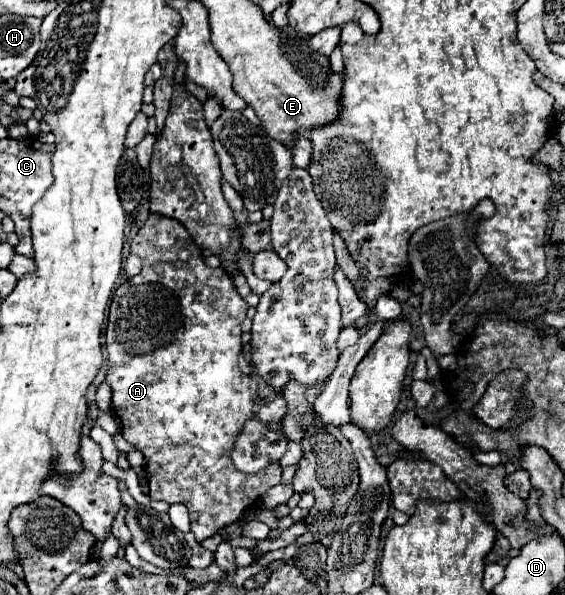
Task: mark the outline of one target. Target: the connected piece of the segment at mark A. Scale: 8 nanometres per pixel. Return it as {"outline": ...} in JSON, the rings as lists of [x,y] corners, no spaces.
{"outline":[[[151,213],[145,225],[129,241],[129,253],[141,257],[143,269],[115,289],[105,333],[105,383],[109,383],[113,391],[113,411],[123,423],[123,437],[145,455],[149,497],[153,501],[183,503],[189,509],[191,531],[201,543],[215,531],[241,519],[243,509],[255,505],[267,489],[281,483],[279,463],[265,467],[265,471],[259,471],[257,475],[245,475],[233,467],[229,451],[233,449],[243,421],[253,415],[273,427],[273,431],[281,431],[279,421],[285,415],[285,399],[281,393],[275,395],[261,379],[239,371],[237,359],[243,351],[241,323],[245,321],[249,305],[237,295],[233,279],[229,279],[221,267],[211,269],[203,263],[199,247],[177,219]]]}

